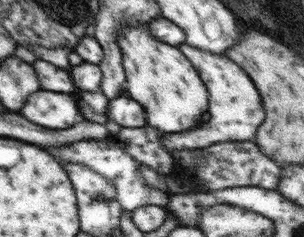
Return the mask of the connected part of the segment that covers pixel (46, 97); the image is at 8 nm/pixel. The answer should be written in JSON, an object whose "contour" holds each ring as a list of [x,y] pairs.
{"contour":[[[51,91],[33,93],[19,113],[23,113],[23,117],[31,123],[47,129],[69,129],[83,119],[71,95]]]}

